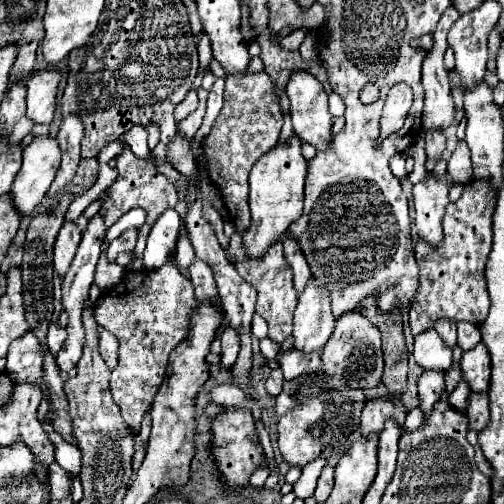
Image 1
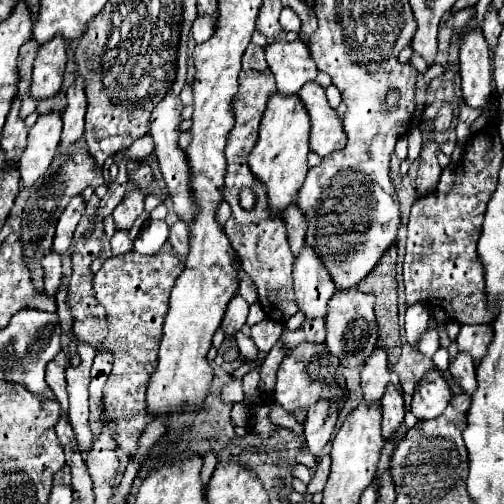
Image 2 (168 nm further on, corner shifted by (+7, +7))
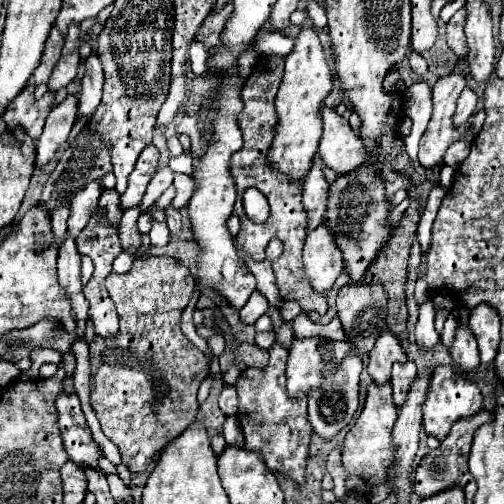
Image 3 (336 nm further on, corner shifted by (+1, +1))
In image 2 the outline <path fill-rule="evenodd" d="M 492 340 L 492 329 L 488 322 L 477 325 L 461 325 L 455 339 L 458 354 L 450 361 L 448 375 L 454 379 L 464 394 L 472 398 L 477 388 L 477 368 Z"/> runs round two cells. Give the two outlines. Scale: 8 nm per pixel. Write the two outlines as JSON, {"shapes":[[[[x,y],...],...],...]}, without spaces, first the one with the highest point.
{"shapes":[[[[479,322],[477,325],[461,325],[460,333],[455,339],[458,352],[468,353],[474,360],[474,366],[478,368],[488,346],[492,340],[492,329],[488,322]]],[[[460,353],[450,361],[448,375],[454,379],[464,394],[472,398],[472,394],[477,388],[477,367],[474,366],[474,360],[468,356],[468,353]]]]}

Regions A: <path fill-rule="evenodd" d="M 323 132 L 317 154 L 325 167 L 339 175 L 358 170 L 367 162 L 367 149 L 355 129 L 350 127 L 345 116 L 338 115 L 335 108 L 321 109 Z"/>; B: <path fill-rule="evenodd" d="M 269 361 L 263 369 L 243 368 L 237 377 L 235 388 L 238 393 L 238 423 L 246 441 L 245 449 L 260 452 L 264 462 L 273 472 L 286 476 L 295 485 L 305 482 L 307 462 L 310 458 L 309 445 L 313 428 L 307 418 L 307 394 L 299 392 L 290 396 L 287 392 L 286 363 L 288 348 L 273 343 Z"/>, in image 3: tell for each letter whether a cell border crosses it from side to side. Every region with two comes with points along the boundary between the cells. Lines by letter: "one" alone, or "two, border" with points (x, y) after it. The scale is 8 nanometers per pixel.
A: one
B: one

